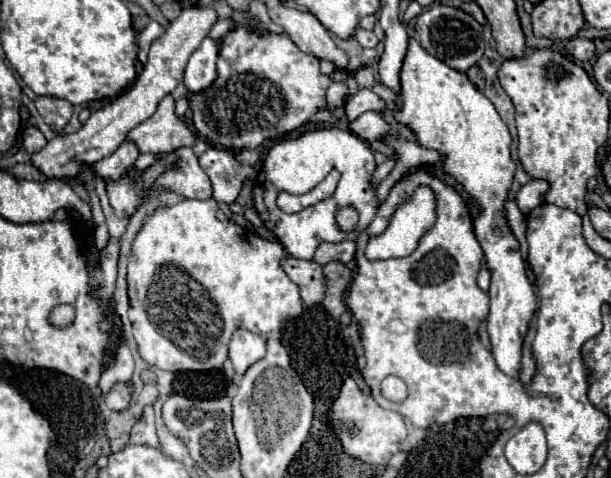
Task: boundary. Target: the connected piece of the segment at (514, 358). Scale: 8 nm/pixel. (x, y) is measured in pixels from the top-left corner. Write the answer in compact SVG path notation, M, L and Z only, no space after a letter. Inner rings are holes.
M415 38L409 40L409 50L401 68L401 92L397 94L397 110L393 116L395 122L415 132L423 148L443 154L441 170L453 176L479 206L473 230L491 272L491 310L487 316L491 352L505 374L519 374L521 344L537 308L537 296L527 280L519 242L505 216L505 202L517 170L511 160L513 138L493 102L467 78L467 74L449 68L425 52Z

